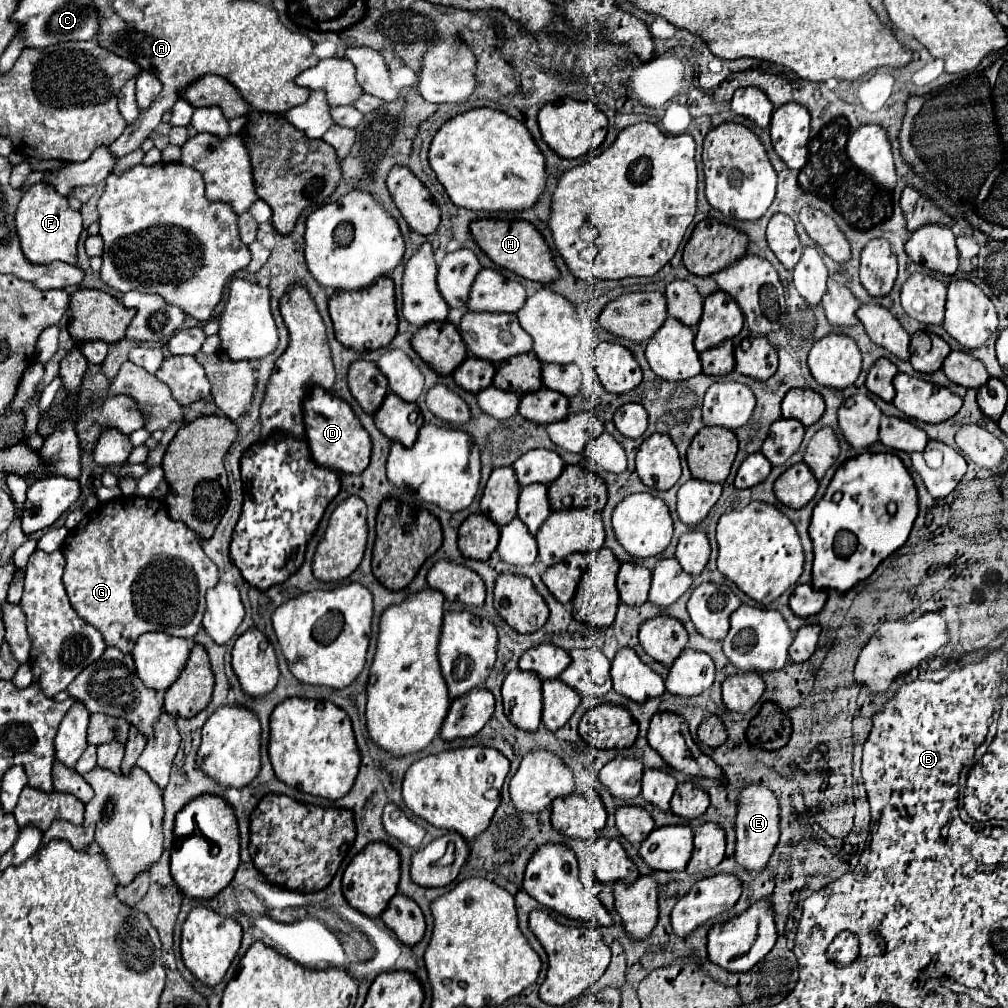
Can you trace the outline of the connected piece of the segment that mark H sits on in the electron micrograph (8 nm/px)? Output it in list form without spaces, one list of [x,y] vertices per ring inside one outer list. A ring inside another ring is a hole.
[[[479,219],[471,223],[471,235],[495,265],[507,271],[513,271],[519,277],[525,277],[543,285],[559,277],[559,269],[553,261],[553,255],[547,243],[543,241],[541,233],[527,221],[509,223],[509,221],[495,221],[495,219]]]

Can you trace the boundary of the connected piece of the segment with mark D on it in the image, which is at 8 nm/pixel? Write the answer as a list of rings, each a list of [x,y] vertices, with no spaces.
[[[313,391],[303,403],[303,421],[311,457],[319,467],[339,471],[343,475],[361,475],[367,469],[371,457],[371,439],[347,403],[327,395],[327,391]]]

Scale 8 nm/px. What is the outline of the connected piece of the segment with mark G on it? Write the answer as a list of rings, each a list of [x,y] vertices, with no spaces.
[[[119,497],[97,505],[69,531],[61,551],[65,555],[63,583],[73,609],[81,619],[101,631],[107,645],[113,645],[123,653],[131,653],[137,637],[149,631],[191,639],[201,627],[205,591],[219,581],[217,565],[201,549],[195,531],[183,521],[171,519],[163,501],[149,497]]]

